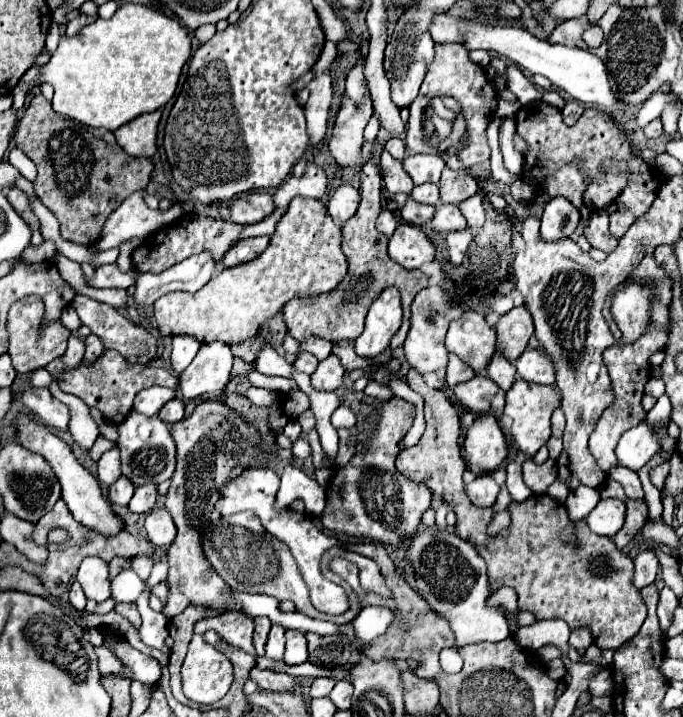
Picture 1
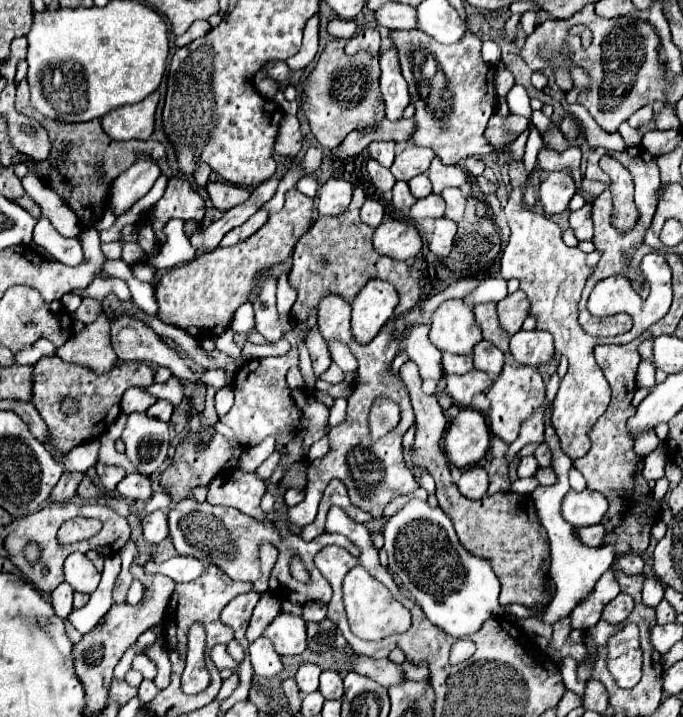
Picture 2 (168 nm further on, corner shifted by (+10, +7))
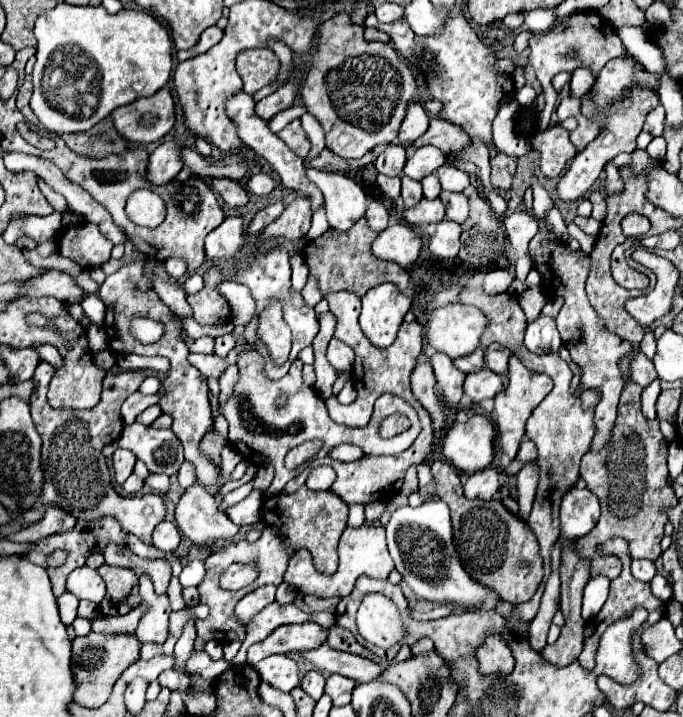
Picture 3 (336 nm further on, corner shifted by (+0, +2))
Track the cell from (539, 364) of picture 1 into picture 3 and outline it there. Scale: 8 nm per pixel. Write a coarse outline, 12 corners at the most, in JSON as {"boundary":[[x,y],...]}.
{"boundary":[[541,315],[527,325],[531,353],[557,353],[563,341],[555,319]]}

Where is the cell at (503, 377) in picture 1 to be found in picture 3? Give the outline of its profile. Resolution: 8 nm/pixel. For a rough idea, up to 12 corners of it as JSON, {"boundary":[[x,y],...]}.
{"boundary":[[501,345],[485,349],[485,365],[507,373],[511,351]]}

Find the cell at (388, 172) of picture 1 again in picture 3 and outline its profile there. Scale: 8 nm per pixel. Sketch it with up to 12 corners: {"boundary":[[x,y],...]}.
{"boundary":[[377,175],[381,191],[397,199],[401,191],[399,177]]}

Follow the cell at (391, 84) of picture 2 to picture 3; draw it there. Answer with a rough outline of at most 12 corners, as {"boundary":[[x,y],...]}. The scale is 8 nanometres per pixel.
{"boundary":[[419,101],[407,105],[397,141],[413,143],[429,127]]}

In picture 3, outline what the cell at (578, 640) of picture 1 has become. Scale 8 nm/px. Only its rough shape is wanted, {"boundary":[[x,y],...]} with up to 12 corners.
{"boundary":[[635,559],[635,579],[651,581],[655,577],[653,561]]}

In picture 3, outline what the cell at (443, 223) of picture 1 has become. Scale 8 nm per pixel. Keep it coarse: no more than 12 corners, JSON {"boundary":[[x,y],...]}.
{"boundary":[[421,199],[405,209],[409,225],[439,223],[445,219],[441,199]]}

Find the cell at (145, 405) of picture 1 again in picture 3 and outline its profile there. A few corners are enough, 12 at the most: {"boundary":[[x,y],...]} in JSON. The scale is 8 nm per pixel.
{"boundary":[[159,405],[147,407],[137,415],[143,425],[151,423],[163,413]]}

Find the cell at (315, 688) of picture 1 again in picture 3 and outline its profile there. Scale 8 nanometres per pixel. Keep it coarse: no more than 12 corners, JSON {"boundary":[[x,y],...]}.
{"boundary":[[309,671],[301,689],[317,701],[325,693],[325,675]]}

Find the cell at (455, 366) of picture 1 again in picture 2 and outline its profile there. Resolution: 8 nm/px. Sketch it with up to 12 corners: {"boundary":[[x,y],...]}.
{"boundary":[[443,354],[445,374],[465,374],[473,368],[473,354]]}

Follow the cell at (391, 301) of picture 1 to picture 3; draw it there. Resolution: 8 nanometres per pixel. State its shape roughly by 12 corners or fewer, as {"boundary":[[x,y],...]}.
{"boundary":[[393,283],[361,297],[359,325],[375,347],[397,337],[411,299]]}

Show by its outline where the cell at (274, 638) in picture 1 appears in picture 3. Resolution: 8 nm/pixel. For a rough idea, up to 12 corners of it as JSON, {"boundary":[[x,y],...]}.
{"boundary":[[269,655],[255,665],[263,681],[279,691],[299,685],[297,663]]}

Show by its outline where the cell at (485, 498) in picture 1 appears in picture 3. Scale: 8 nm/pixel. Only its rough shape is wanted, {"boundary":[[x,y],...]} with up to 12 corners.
{"boundary":[[493,467],[473,473],[465,483],[467,499],[493,499],[499,473]]}

